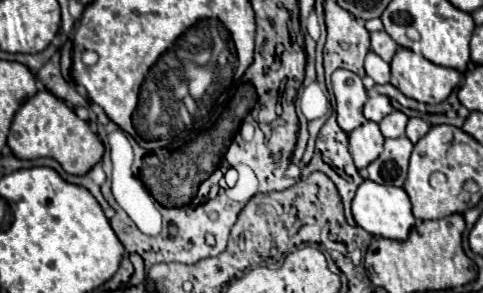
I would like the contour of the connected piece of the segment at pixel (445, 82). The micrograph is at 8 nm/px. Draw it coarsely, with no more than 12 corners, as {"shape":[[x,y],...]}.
{"shape":[[398,48],[392,84],[408,98],[440,104],[460,72]]}

